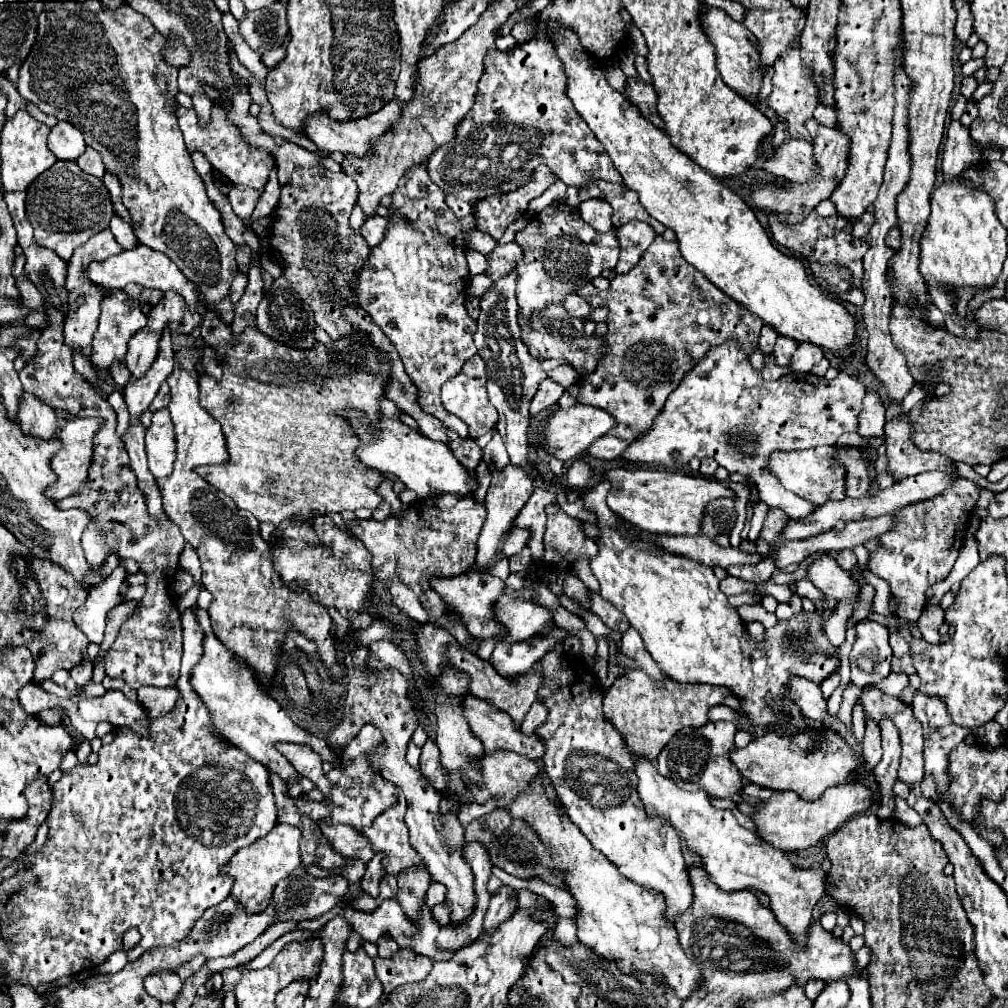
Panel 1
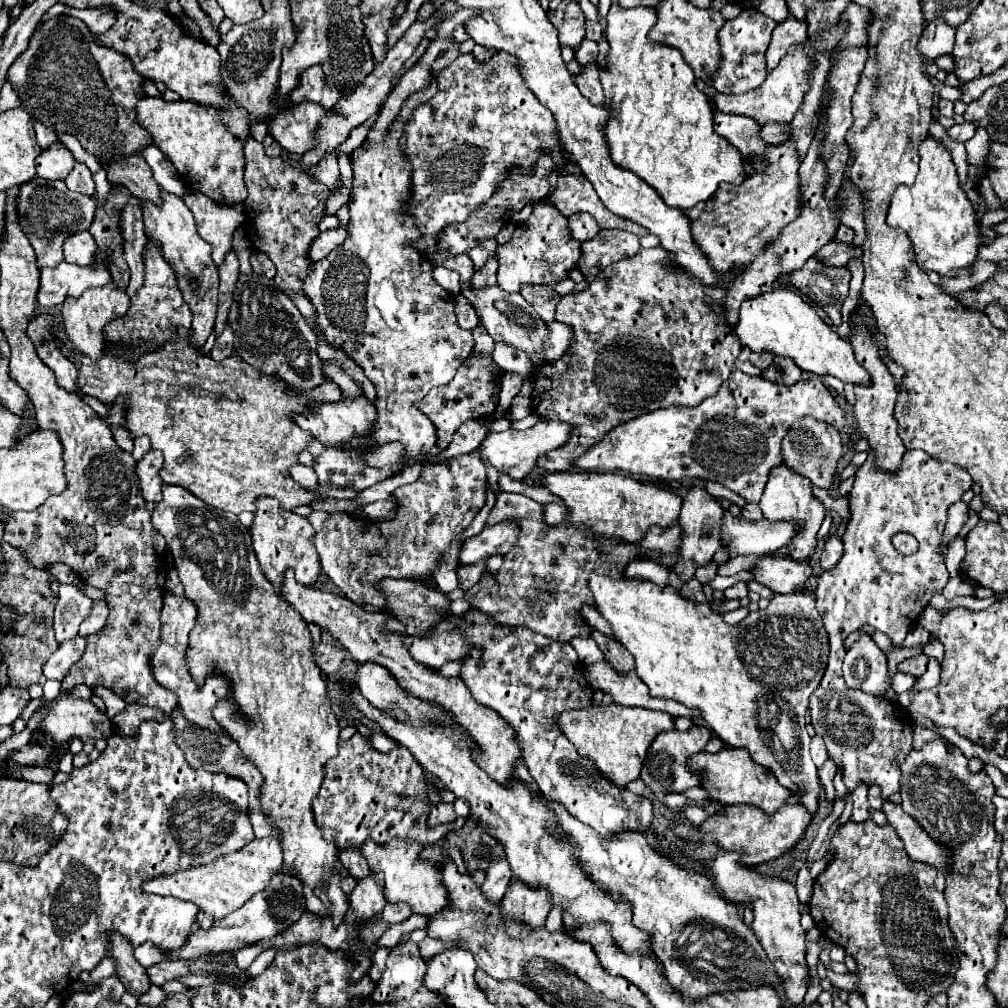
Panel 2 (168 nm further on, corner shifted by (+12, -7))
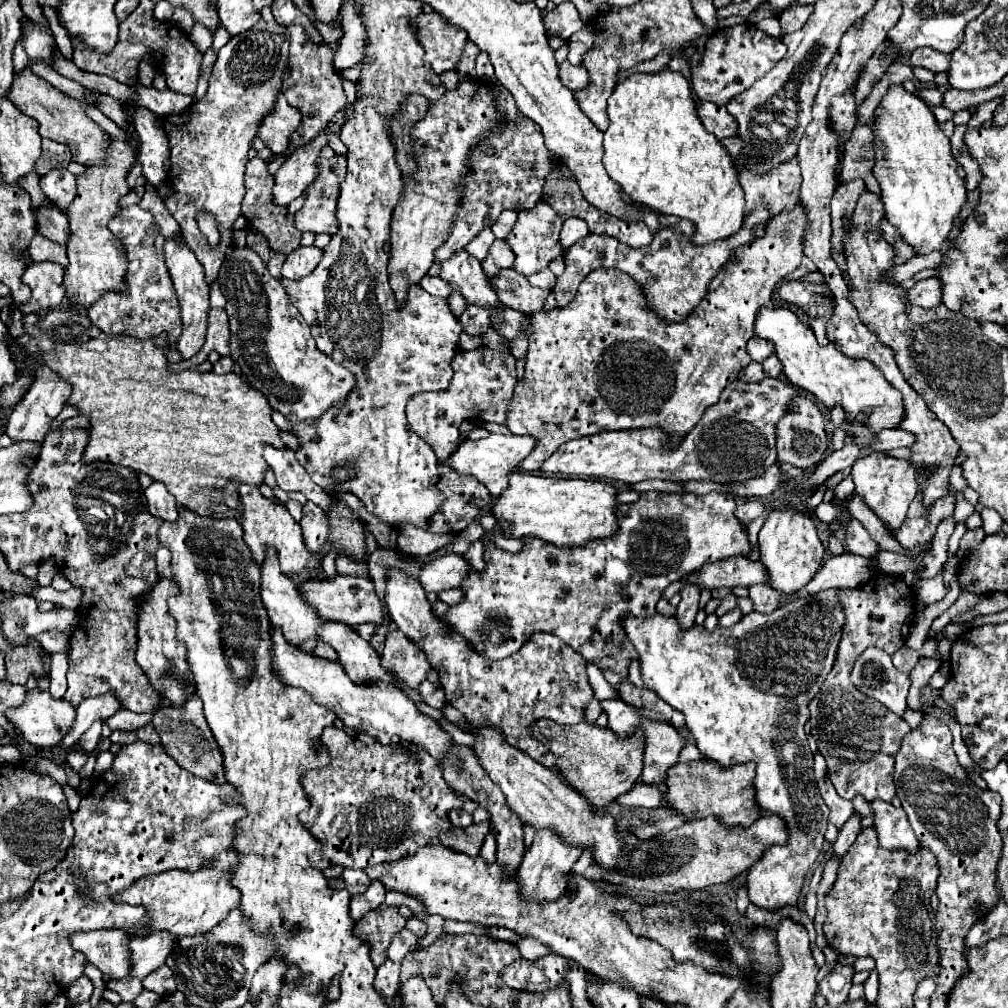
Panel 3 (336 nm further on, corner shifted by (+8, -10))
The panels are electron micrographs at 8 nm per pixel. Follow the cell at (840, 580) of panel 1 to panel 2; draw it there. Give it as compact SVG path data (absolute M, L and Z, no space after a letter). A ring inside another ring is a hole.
M765 558L755 566L755 580L773 592L791 594L807 588L813 578L813 568L809 562L797 564L789 558Z

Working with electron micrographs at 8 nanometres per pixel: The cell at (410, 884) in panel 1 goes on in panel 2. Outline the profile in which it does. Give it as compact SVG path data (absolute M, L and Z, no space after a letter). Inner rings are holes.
M399 940L387 958L387 968L373 990L371 1000L379 1004L391 1000L409 1000L419 990L425 970L427 966L417 952L417 944Z

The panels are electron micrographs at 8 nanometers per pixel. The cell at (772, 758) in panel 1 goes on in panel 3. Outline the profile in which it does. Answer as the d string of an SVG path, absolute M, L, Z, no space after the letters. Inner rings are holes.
M705 759L691 763L677 763L669 767L669 775L665 781L667 787L665 801L669 809L673 809L677 815L683 815L687 821L705 819L713 815L727 827L737 827L737 825L749 827L759 817L759 807L755 803L755 793L751 785L753 777L755 777L755 763L733 765L729 769L723 769L717 763ZM695 789L699 789L699 805Z

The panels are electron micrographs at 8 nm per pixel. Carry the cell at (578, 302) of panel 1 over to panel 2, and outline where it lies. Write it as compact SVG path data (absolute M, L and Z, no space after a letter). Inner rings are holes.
M537 284L537 286L525 286L521 290L523 298L535 308L535 312L545 320L545 322L553 322L555 320L555 308L557 308L557 300L561 298L557 292L553 292L549 286Z

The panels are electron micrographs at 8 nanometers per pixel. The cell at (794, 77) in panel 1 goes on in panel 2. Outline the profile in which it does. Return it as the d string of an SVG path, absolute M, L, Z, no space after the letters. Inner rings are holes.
M791 16L785 22L777 24L777 28L773 30L773 40L767 50L767 72L773 72L773 68L781 62L781 58L793 44L805 44L805 42L807 42L805 22L799 22Z

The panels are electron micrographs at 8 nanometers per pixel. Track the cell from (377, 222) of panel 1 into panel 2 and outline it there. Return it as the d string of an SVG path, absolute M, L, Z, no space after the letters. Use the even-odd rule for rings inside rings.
M347 226L321 232L321 236L315 238L313 244L311 244L311 248L309 248L309 258L315 260L315 262L321 260L321 258L325 258L329 252L337 250L345 242L345 236L347 236Z

